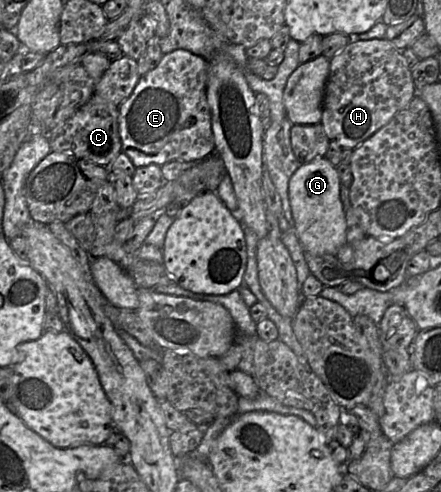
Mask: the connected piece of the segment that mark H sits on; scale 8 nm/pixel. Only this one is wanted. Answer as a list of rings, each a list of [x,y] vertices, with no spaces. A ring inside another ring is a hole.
[[[369,39],[349,42],[340,52],[330,59],[330,73],[325,87],[323,113],[320,123],[330,141],[337,142],[342,148],[355,149],[381,127],[389,123],[396,113],[406,107],[416,95],[417,90],[414,86],[412,71],[408,68],[407,61],[403,57],[402,51],[400,51],[400,49],[398,49],[392,42],[387,39]]]

